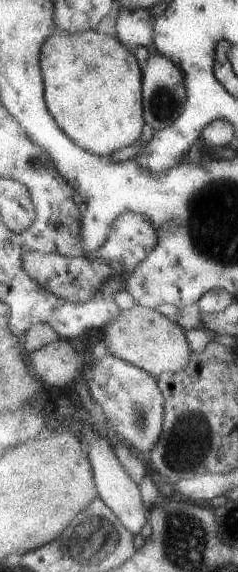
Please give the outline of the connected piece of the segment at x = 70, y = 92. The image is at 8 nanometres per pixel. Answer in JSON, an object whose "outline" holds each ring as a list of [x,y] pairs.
{"outline":[[[96,30],[58,31],[42,48],[41,68],[50,113],[74,143],[99,156],[136,144],[146,122],[142,69],[118,39]]]}

